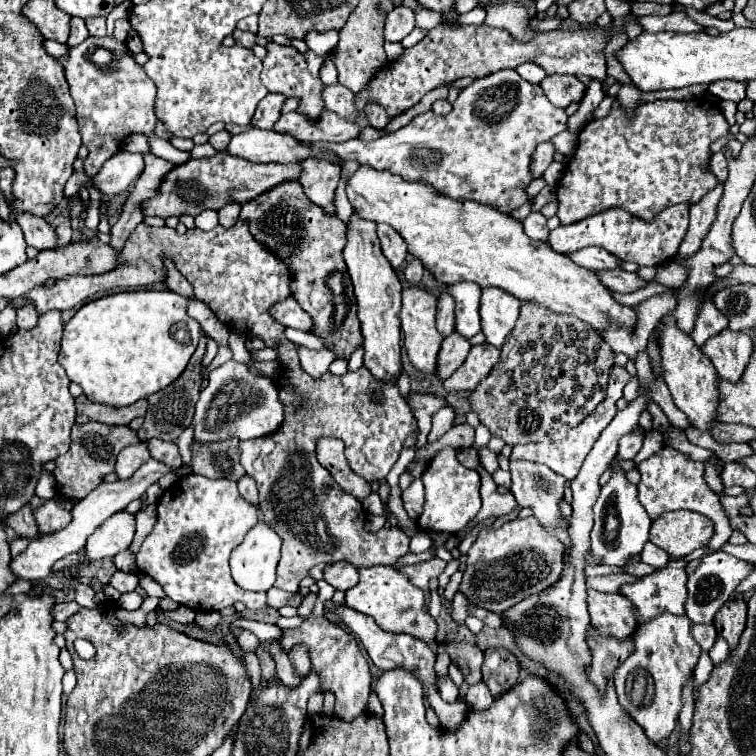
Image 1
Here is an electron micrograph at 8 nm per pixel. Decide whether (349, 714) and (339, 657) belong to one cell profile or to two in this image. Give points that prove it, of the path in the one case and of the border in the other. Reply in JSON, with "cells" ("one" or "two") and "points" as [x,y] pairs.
{"cells":"one","points":[[350,685]]}

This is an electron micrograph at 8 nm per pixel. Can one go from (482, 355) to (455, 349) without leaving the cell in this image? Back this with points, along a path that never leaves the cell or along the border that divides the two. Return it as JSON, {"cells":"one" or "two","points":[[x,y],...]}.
{"cells":"two","points":[[443,381],[447,380],[451,374],[457,371],[457,368],[461,367],[472,347]]}

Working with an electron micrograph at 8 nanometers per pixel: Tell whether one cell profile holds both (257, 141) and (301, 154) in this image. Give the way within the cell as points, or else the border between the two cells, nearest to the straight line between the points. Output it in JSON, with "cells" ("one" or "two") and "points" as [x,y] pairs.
{"cells":"one","points":[[268,141],[282,146]]}

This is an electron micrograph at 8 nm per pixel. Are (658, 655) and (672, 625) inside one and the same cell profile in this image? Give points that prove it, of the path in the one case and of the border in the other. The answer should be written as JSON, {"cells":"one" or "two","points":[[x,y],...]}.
{"cells":"one","points":[[663,634]]}

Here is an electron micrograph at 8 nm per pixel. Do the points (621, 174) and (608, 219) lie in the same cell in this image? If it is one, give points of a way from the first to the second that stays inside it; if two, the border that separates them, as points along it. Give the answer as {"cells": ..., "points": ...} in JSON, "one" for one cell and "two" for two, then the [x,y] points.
{"cells":"two","points":[[569,225],[612,207],[624,208],[627,212],[649,221]]}

